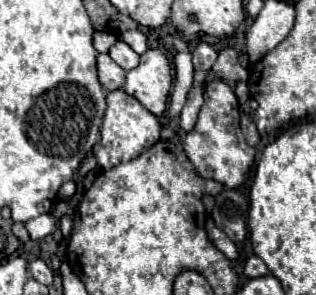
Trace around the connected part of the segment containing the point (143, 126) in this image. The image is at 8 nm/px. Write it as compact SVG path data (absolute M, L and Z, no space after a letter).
M122 89L110 91L106 95L106 101L108 101L108 107L106 107L104 121L100 127L102 141L94 153L100 171L108 171L110 167L114 167L118 163L126 163L126 161L138 157L140 153L144 153L146 149L150 149L152 145L156 145L160 141L160 129L162 129L160 119L156 115L152 115L136 97L128 95L126 91L122 91Z

